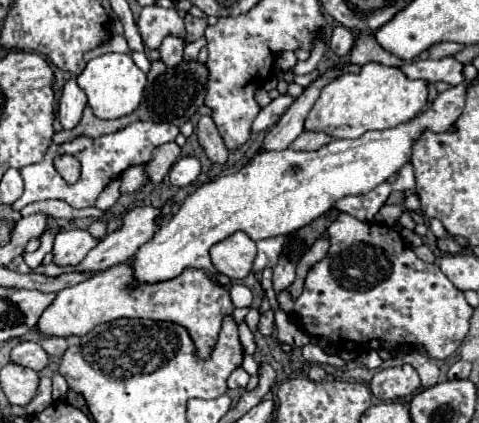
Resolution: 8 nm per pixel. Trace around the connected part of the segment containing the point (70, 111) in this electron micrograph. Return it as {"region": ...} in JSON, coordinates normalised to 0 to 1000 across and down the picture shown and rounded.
{"region":[[[144,184],[132,203],[132,222],[123,236],[123,260],[119,260],[119,279],[127,288],[132,303],[157,303],[169,284],[169,265],[182,246],[182,227],[177,217],[165,208],[157,184]]]}

